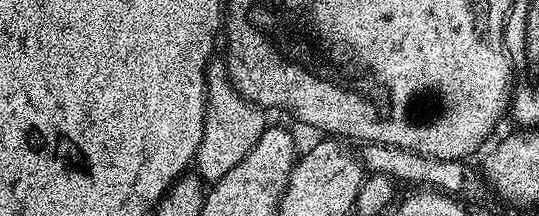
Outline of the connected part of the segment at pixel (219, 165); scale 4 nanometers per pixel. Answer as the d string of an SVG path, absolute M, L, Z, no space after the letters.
M210 61L207 71L205 128L195 159L196 177L205 184L212 184L227 176L227 172L231 172L231 168L235 168L235 164L239 164L239 160L243 160L243 156L255 148L267 125L266 111L237 90L227 77L226 63L217 61Z

